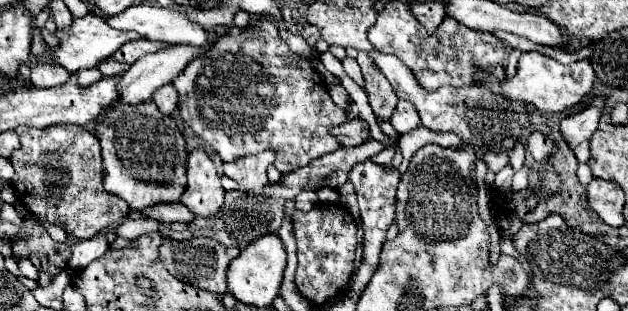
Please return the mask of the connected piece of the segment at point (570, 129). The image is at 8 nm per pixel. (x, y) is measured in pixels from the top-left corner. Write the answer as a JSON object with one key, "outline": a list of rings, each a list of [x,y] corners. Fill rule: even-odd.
{"outline":[[[605,94],[595,96],[589,106],[585,106],[577,114],[569,114],[561,120],[561,134],[567,140],[567,144],[571,146],[571,150],[575,152],[579,162],[589,160],[589,140],[595,134],[595,130],[599,128],[599,118],[603,114],[605,102],[607,102]]]}

